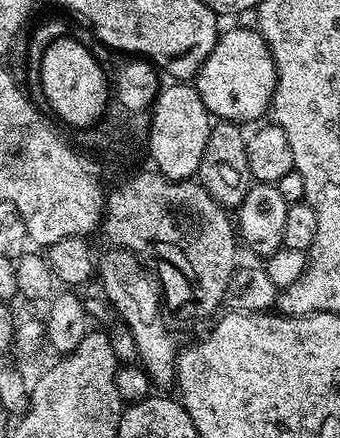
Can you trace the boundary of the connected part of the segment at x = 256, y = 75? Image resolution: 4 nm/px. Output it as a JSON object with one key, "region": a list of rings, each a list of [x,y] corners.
{"region":[[[233,25],[230,31],[220,32],[215,49],[207,57],[201,70],[195,76],[195,86],[203,105],[209,110],[210,116],[221,121],[228,121],[238,125],[246,125],[252,119],[257,119],[261,114],[270,110],[273,101],[273,90],[277,84],[277,66],[273,54],[269,51],[267,41],[261,32],[252,27]]]}

